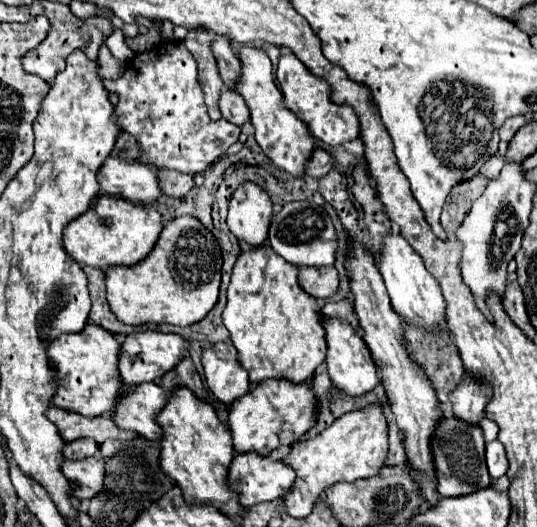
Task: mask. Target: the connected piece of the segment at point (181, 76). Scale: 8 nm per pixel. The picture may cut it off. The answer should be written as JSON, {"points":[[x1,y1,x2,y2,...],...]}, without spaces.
{"points":[[166,40,150,52,136,54,118,80,106,80,106,88,118,94,118,122,140,144,140,156,136,160,140,164,196,176,238,142,238,126,232,126,224,118,212,122,208,116,196,60,182,42]]}

